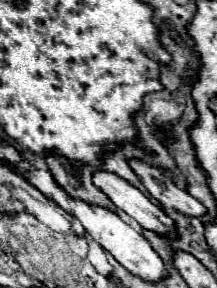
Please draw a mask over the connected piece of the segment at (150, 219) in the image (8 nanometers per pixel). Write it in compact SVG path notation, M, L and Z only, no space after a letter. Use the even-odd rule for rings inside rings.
M100 168L94 170L92 182L142 228L154 230L158 234L174 234L174 222L162 212L162 208L154 206L138 188L134 188L124 178Z

